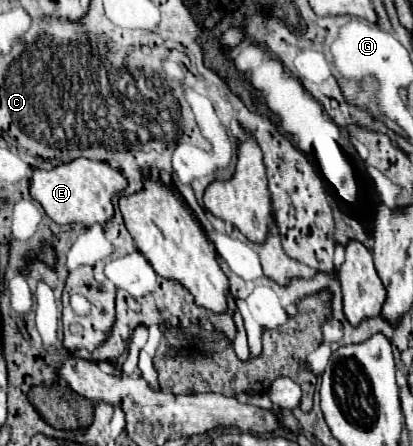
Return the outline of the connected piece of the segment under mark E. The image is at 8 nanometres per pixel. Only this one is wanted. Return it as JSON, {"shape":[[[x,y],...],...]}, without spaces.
{"shape":[[[75,158],[73,162],[65,162],[55,166],[53,170],[33,168],[33,176],[29,182],[29,194],[43,206],[47,216],[57,224],[105,224],[113,216],[111,196],[123,192],[127,180],[121,172],[111,168],[107,162],[97,162],[89,158]]]}

